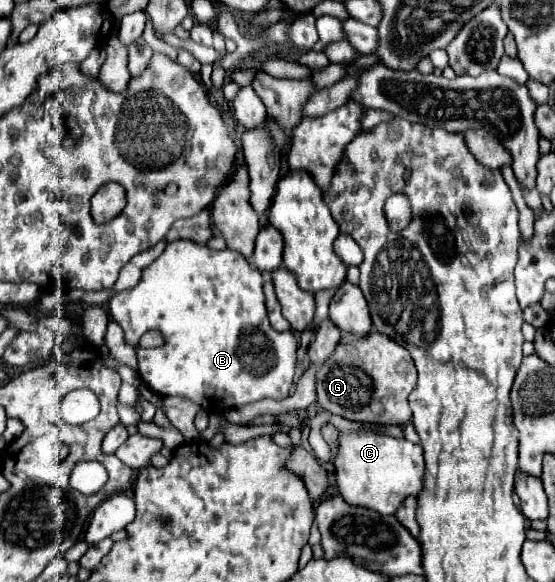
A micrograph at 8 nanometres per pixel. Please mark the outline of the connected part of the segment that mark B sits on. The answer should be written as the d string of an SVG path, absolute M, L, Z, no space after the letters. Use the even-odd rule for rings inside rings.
M173 241L173 243L167 243L165 251L149 265L143 269L143 275L141 275L141 281L131 287L131 289L125 289L117 295L113 295L109 299L109 317L123 329L123 335L125 335L125 343L127 345L133 345L137 347L139 343L139 337L149 331L149 329L161 329L163 337L165 337L165 345L163 347L157 347L157 349L141 349L137 347L137 365L139 365L139 377L141 381L151 387L157 395L179 395L179 397L187 397L191 399L193 403L197 403L201 409L205 409L207 413L219 413L219 411L227 411L227 409L235 409L235 407L241 407L241 405L247 405L247 403L253 403L253 401L261 401L261 399L285 399L289 397L291 393L291 387L293 387L293 369L295 369L295 359L297 359L297 339L293 335L293 331L275 331L271 325L269 325L269 319L267 319L267 309L265 309L265 295L263 295L263 287L261 287L261 273L249 263L247 257L243 257L239 251L233 251L233 249L223 249L223 251L213 251L209 249L207 245L197 245L193 241Z

